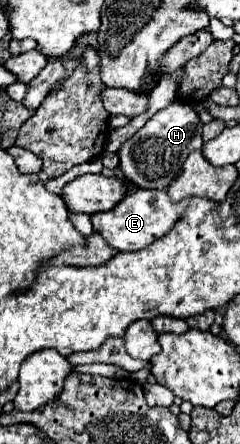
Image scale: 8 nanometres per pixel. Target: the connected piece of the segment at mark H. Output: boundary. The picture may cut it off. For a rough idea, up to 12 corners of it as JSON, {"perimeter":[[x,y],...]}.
{"perimeter":[[179,101],[117,151],[125,179],[167,189],[193,149],[201,119]]}

